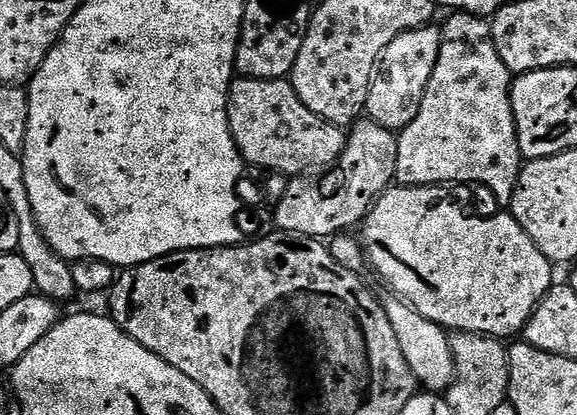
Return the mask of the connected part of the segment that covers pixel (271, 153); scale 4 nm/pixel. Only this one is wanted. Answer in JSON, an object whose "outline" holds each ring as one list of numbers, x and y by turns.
{"outline":[[238,77,230,83,228,123,232,139,247,166,259,165,274,173,287,173,287,178,310,175,313,169,325,171,335,165,346,146,343,126,333,125,320,115,308,111,296,95,289,80,269,81]]}

